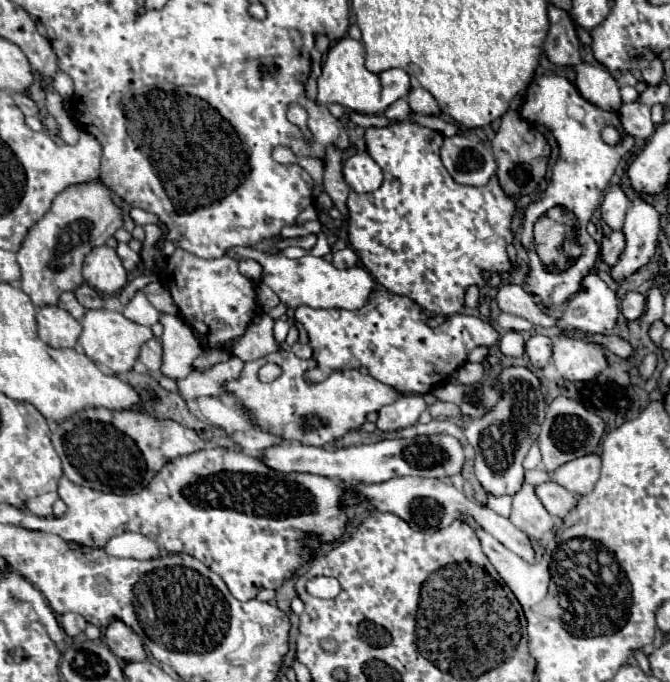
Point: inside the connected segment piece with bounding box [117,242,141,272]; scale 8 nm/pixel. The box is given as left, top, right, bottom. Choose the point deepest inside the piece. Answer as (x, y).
(130, 259)

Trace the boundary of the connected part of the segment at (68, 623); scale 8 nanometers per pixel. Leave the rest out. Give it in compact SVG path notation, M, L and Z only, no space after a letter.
M63 614L63 616L61 616L61 626L63 626L63 630L65 630L67 636L75 638L77 634L81 634L81 632L85 630L87 622L85 622L85 618L79 616L79 614Z

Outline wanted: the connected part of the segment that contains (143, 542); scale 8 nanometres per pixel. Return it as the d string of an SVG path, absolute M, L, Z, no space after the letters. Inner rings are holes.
M125 532L115 536L107 542L105 552L119 558L137 558L137 560L151 560L159 556L159 546L143 534Z

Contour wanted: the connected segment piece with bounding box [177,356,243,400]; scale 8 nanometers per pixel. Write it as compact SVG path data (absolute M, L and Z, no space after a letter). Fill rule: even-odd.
M235 356L229 362L215 364L207 372L193 370L187 378L177 380L179 394L185 400L195 400L199 396L227 396L229 392L225 390L225 384L231 380L237 380L243 370L243 362Z

